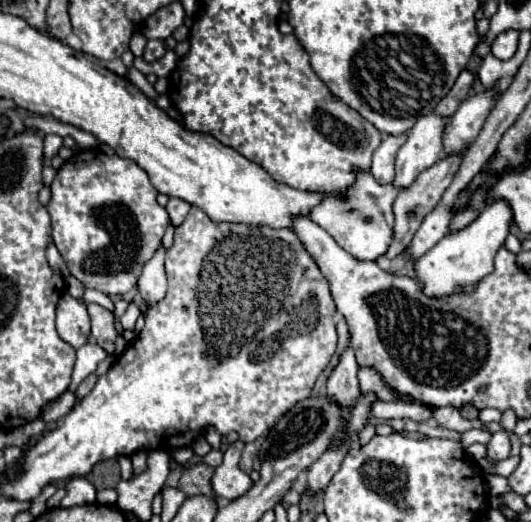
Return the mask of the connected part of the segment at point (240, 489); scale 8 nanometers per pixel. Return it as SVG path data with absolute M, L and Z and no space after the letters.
M236 440L234 444L230 444L230 448L224 452L224 462L214 470L210 484L212 484L212 490L218 498L236 500L250 490L252 480L238 466L242 450L244 450L242 440Z

